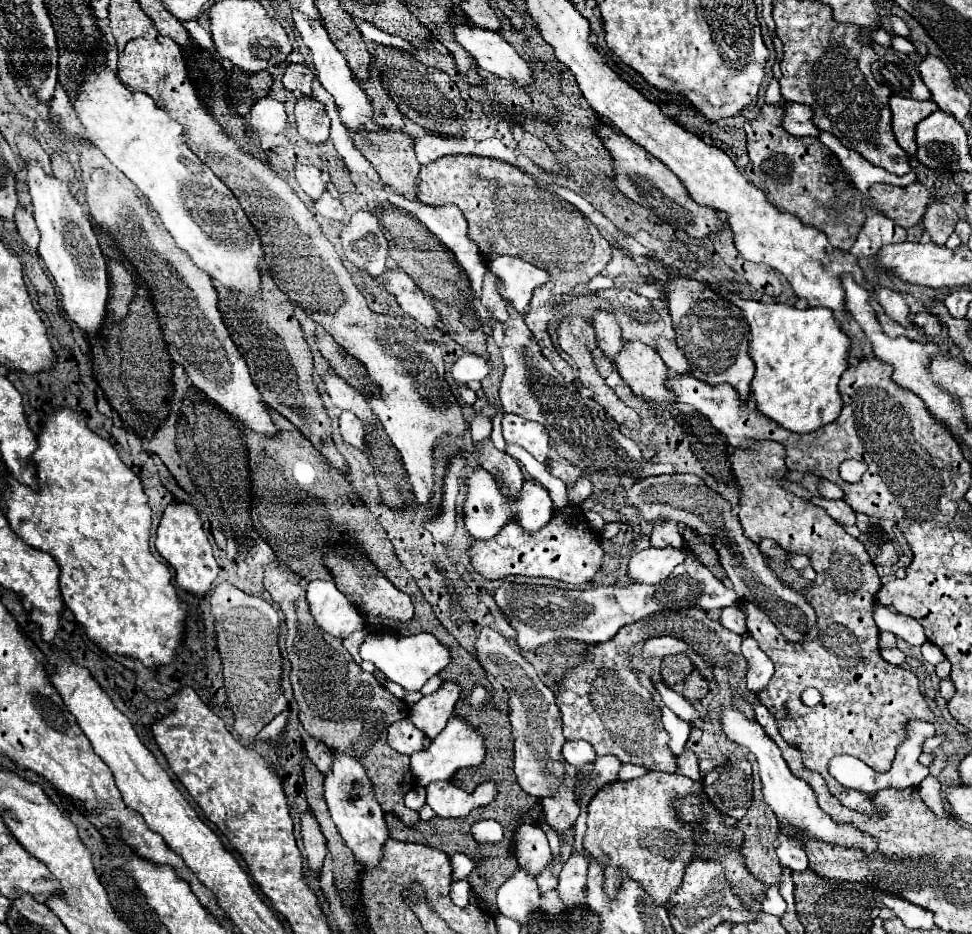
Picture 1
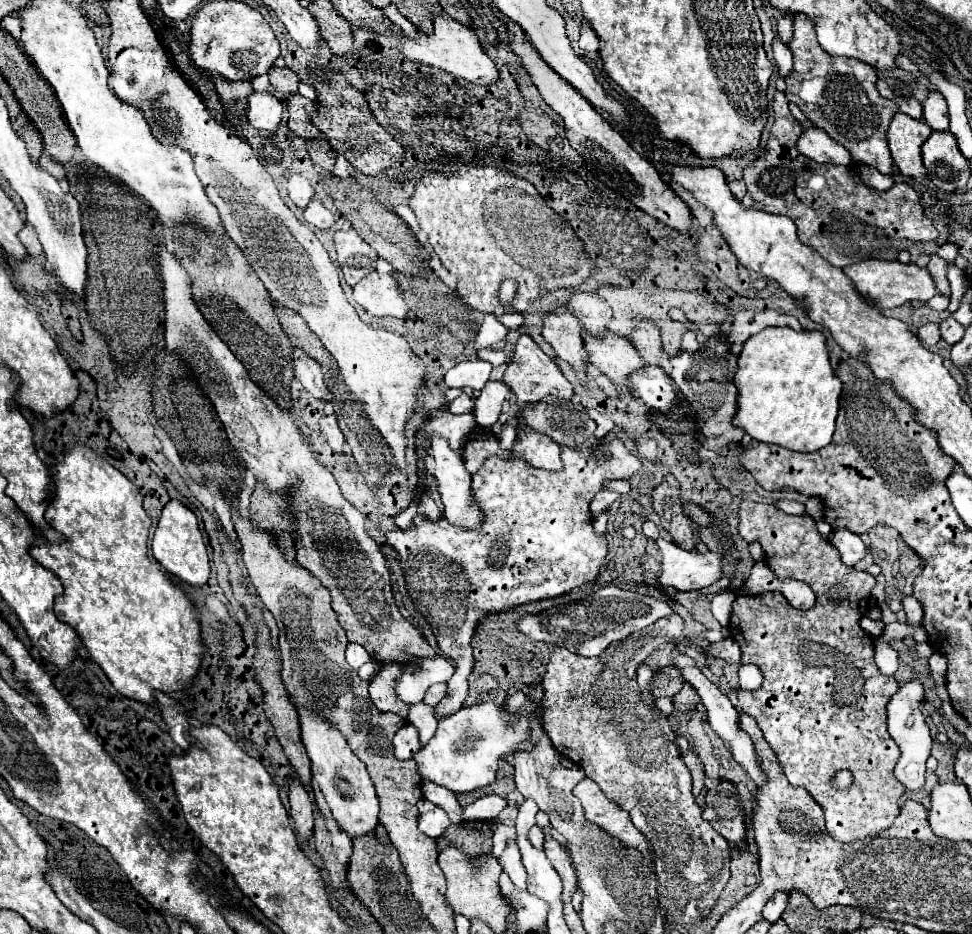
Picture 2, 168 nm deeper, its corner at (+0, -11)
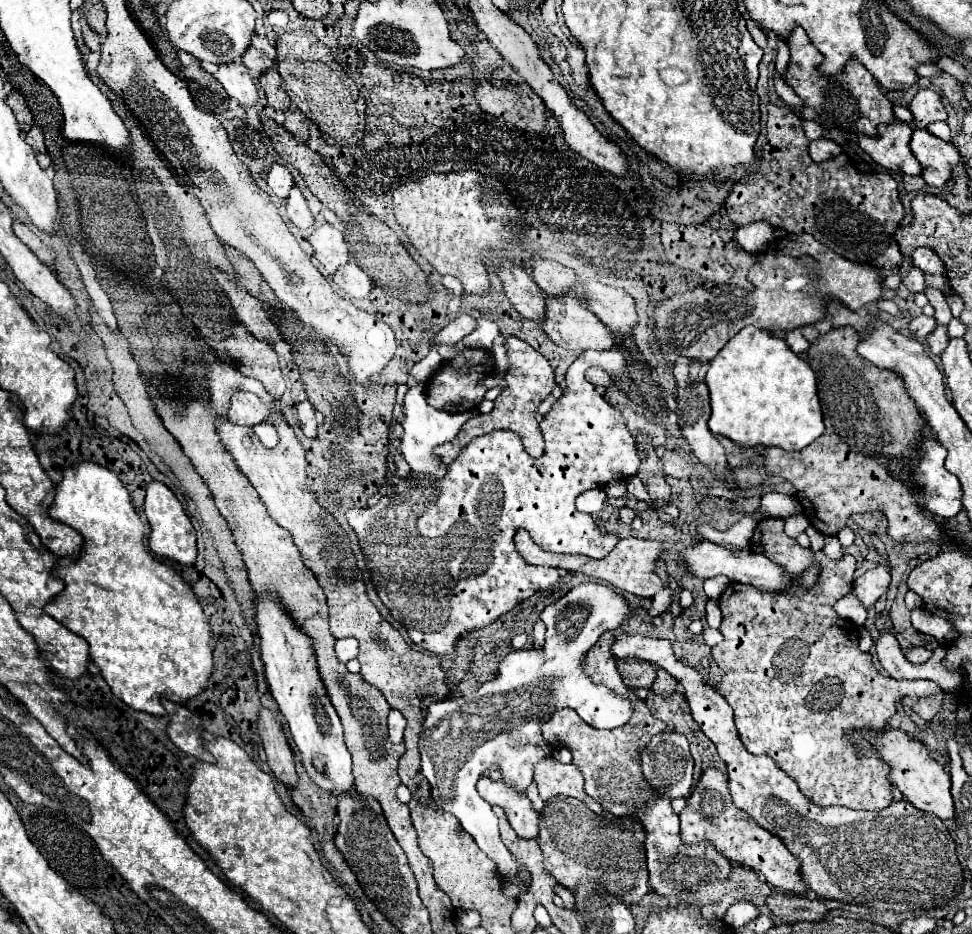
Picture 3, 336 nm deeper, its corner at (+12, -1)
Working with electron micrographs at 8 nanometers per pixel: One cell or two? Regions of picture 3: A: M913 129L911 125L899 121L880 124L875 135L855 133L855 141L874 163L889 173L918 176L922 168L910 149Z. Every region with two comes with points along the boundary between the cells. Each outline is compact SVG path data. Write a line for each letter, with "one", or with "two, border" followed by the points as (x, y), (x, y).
A: one

